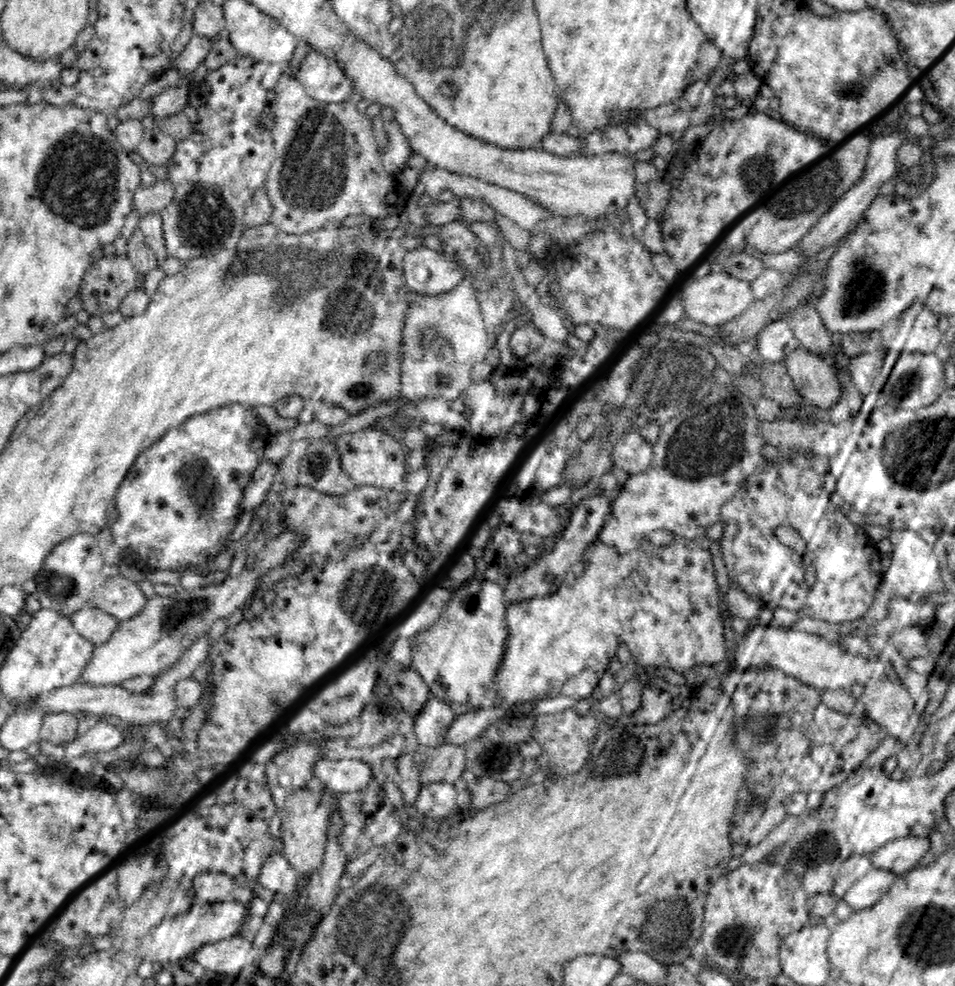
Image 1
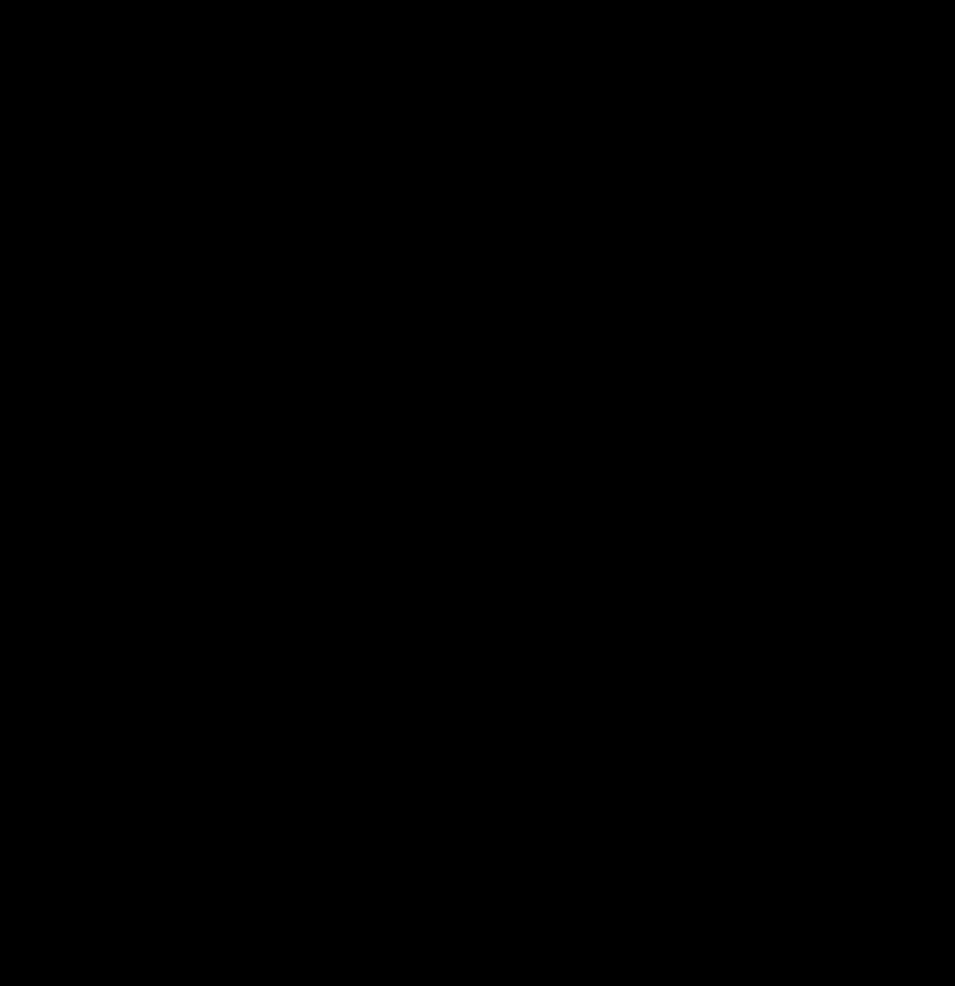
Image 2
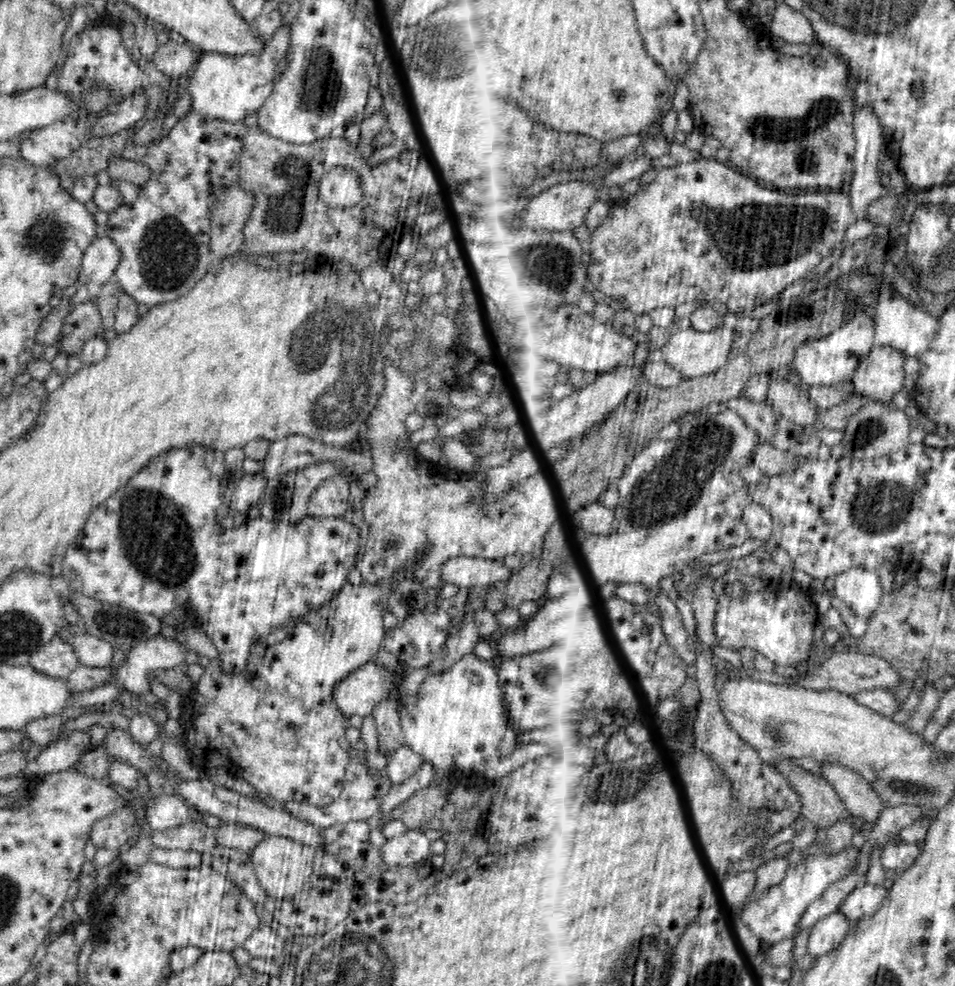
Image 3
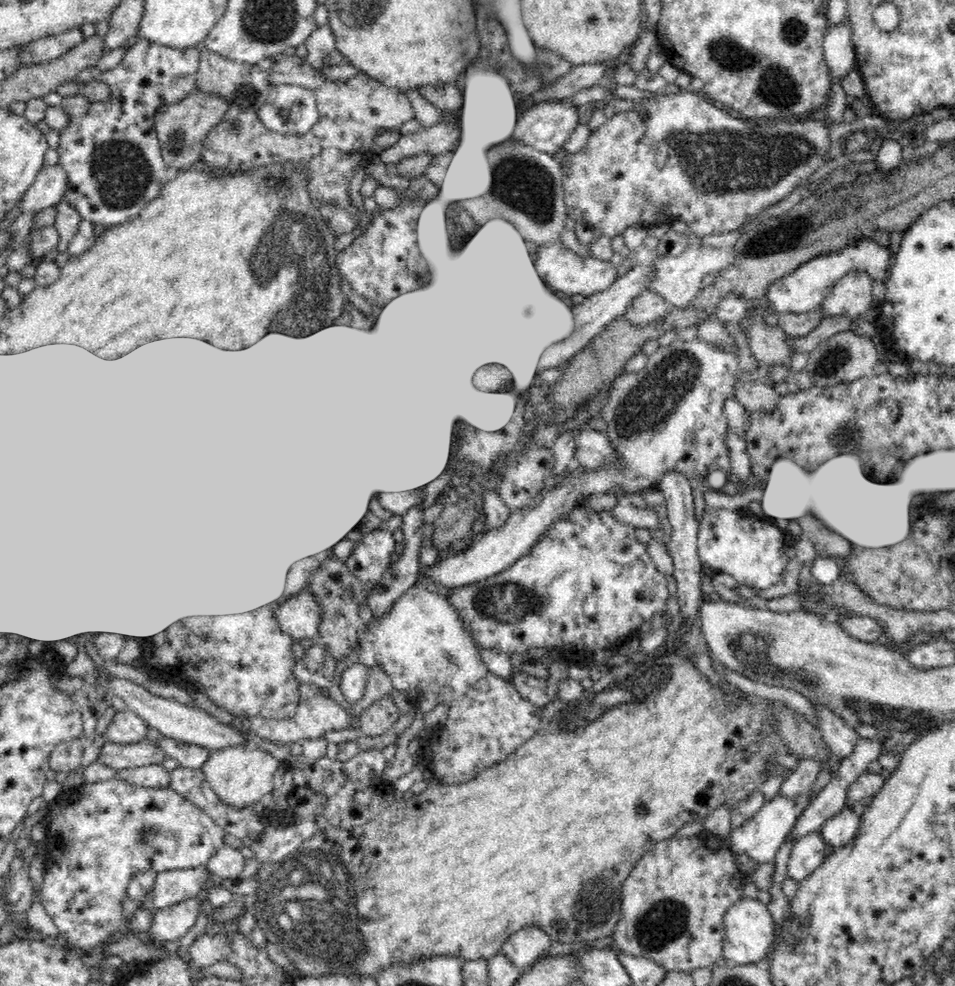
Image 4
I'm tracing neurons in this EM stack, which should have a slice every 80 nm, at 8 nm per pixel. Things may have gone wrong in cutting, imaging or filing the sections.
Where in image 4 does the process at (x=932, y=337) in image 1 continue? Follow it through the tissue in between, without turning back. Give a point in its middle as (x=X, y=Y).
(x=852, y=296)

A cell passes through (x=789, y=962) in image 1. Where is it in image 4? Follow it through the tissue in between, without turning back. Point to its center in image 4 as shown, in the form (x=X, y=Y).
(x=748, y=928)

